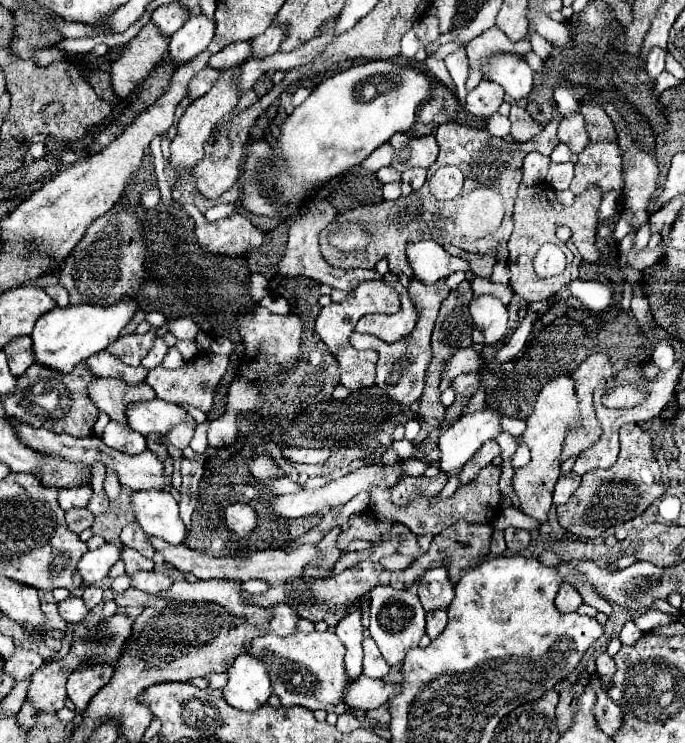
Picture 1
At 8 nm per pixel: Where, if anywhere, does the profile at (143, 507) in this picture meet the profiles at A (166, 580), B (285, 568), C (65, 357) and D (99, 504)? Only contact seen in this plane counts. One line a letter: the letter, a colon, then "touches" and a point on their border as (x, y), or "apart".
A: apart
B: touches (165, 540)
C: apart
D: apart

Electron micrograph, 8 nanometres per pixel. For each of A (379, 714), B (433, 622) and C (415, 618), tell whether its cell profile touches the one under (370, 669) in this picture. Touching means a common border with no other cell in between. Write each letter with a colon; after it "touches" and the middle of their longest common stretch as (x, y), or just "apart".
A: apart
B: apart
C: touches (379, 651)

